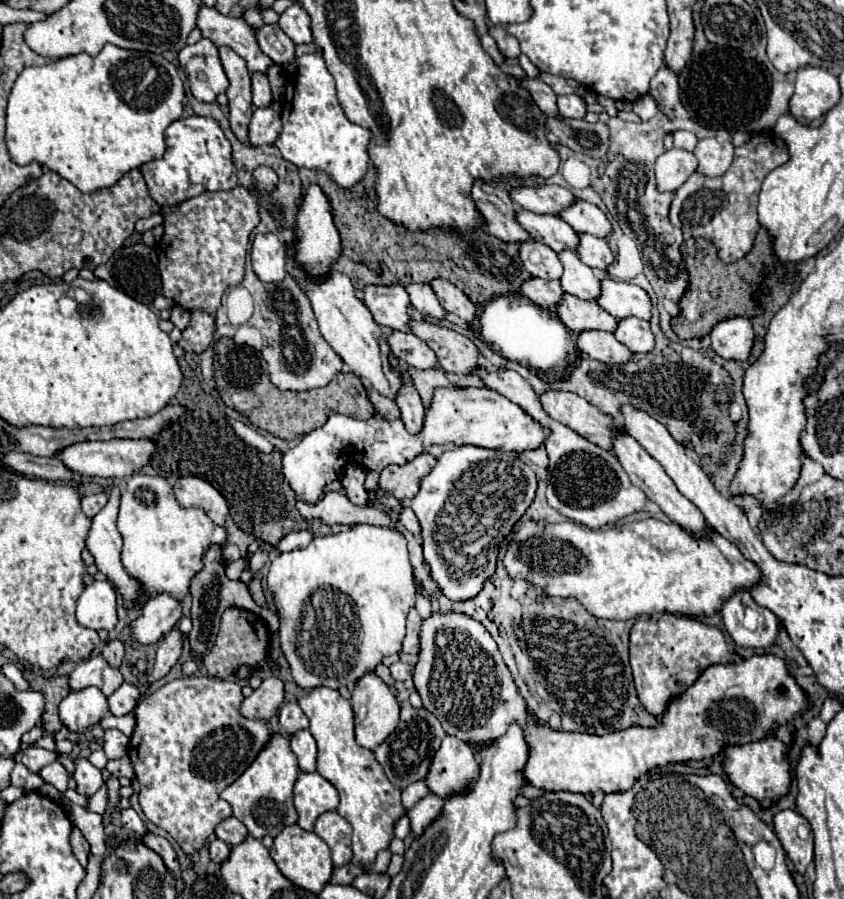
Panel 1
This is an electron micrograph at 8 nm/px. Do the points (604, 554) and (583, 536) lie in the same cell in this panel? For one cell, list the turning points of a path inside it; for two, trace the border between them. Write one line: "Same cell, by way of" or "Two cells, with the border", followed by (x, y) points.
Same cell, by way of (592, 542)

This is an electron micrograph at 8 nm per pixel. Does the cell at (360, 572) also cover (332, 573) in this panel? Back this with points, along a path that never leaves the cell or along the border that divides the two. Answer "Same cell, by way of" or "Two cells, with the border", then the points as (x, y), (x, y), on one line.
Same cell, by way of (346, 572)

